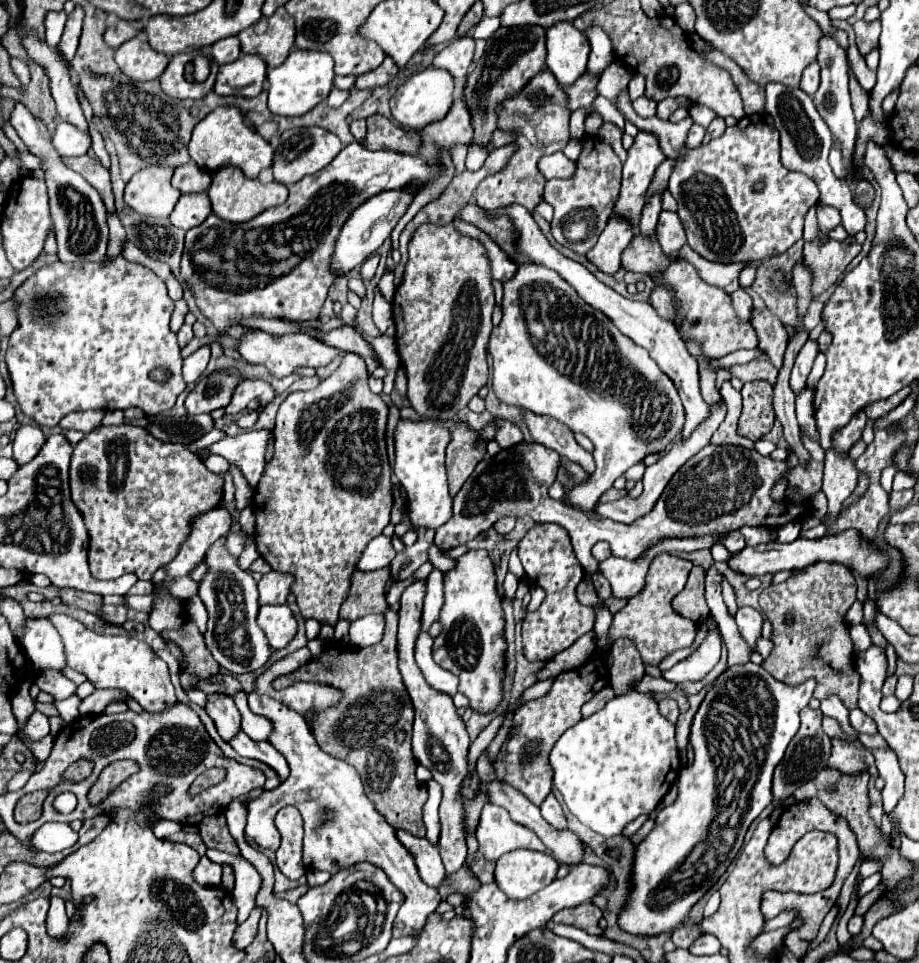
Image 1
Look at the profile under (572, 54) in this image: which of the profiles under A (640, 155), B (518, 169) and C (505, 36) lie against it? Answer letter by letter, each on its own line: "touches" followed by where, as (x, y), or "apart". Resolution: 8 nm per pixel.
A: apart
B: touches (553, 75)
C: touches (545, 49)

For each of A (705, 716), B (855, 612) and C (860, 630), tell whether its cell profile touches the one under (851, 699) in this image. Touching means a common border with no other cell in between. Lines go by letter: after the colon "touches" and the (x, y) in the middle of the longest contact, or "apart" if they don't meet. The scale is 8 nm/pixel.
A: touches (790, 685)
B: touches (846, 611)
C: touches (852, 640)

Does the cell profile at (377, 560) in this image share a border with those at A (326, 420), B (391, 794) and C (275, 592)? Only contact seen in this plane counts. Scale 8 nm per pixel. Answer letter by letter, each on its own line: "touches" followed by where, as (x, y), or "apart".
A: touches (363, 550)
B: touches (371, 570)
C: apart

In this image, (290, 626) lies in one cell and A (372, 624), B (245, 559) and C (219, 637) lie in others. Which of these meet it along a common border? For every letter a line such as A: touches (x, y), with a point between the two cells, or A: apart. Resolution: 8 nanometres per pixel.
A: apart
B: apart
C: touches (263, 630)

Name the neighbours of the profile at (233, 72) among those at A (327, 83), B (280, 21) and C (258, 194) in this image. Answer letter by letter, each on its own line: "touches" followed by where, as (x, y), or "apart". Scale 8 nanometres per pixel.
A: touches (266, 78)
B: touches (257, 55)
C: apart

